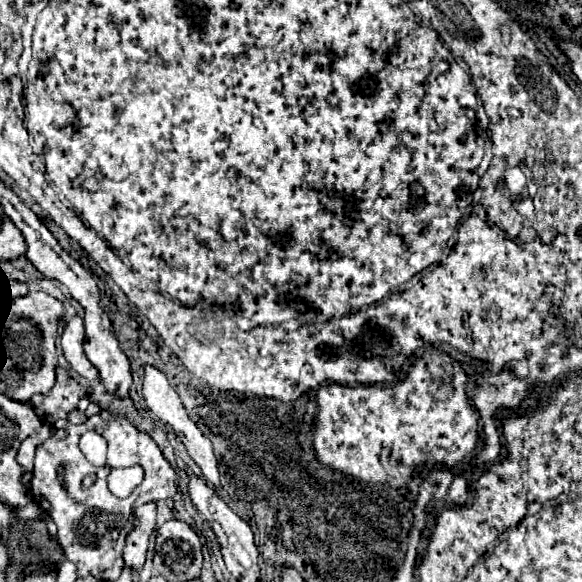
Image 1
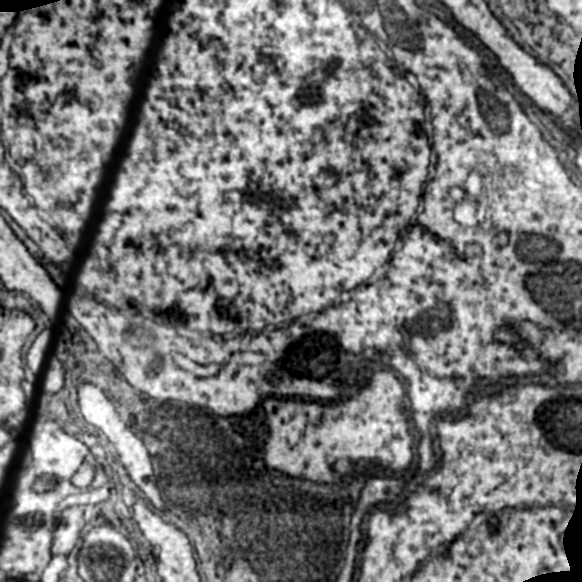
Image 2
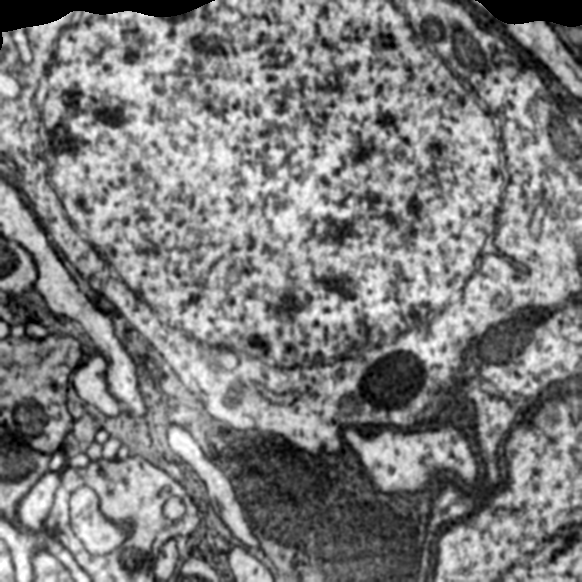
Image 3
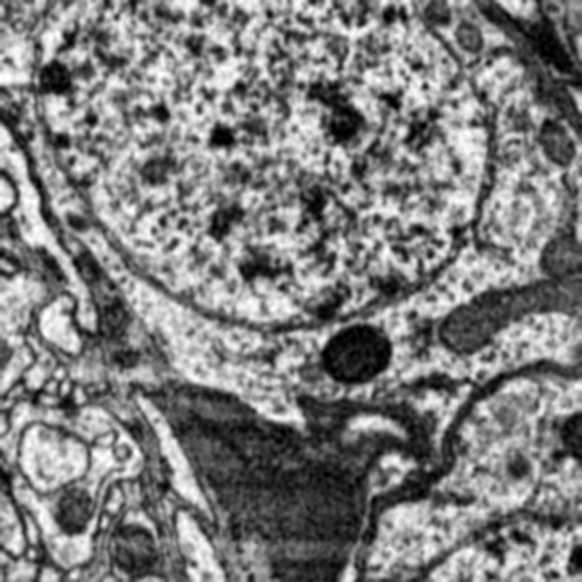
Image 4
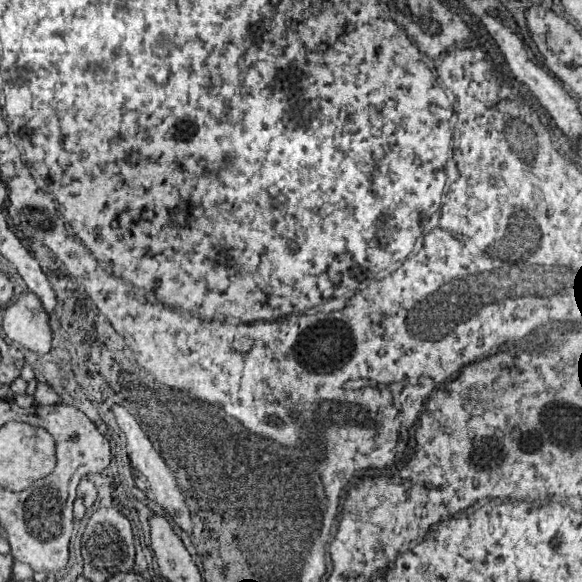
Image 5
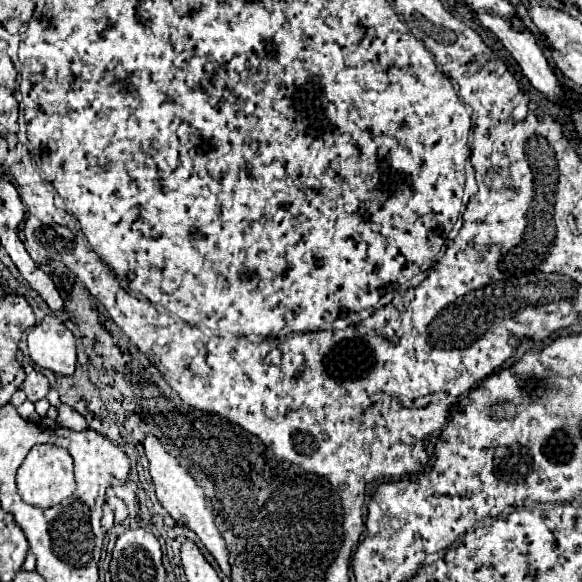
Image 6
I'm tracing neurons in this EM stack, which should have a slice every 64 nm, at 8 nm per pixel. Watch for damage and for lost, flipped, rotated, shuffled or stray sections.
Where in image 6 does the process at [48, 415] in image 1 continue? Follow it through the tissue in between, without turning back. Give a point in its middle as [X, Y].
[36, 386]

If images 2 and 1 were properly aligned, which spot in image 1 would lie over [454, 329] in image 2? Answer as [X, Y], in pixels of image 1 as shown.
[508, 315]

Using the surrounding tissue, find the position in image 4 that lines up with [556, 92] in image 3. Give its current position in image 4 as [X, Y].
[551, 86]

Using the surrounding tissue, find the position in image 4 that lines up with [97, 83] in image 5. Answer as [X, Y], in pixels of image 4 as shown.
[136, 87]

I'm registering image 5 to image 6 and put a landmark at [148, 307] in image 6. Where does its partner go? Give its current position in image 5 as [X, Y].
[126, 289]

